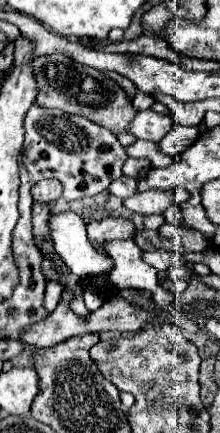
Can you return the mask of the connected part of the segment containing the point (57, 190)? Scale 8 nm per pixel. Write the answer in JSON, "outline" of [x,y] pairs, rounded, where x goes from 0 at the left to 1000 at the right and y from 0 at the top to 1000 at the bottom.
{"outline":[[[186,416],[141,434],[141,453],[159,467],[250,467],[259,457],[277,457],[286,430],[259,416]]]}

